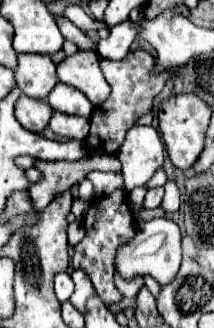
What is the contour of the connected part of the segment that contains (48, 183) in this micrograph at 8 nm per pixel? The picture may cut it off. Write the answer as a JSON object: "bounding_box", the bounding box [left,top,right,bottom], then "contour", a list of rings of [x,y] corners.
{"bounding_box":[29,155,121,209],"contour":[[[85,155],[75,163],[67,161],[37,161],[35,169],[41,171],[41,179],[29,187],[29,195],[37,209],[45,209],[53,195],[81,183],[87,173],[91,171],[105,171],[105,173],[119,173],[121,161],[111,155]]]}

